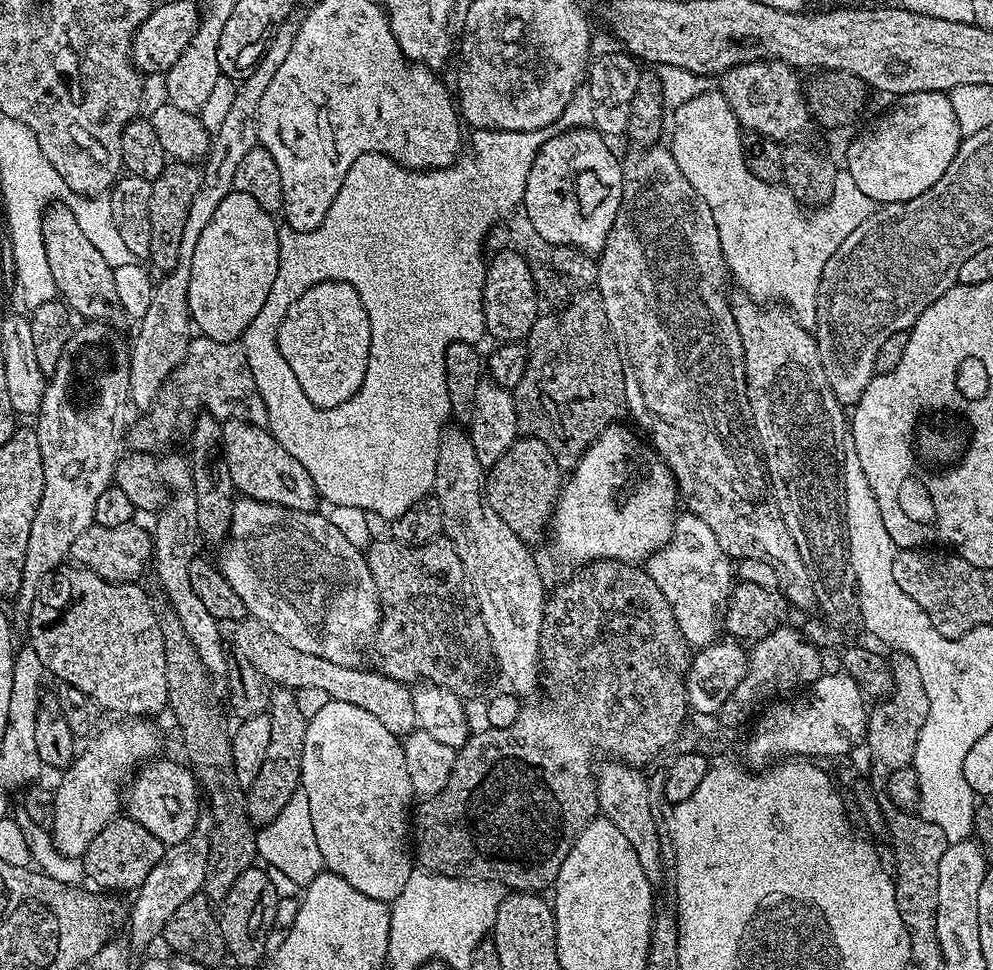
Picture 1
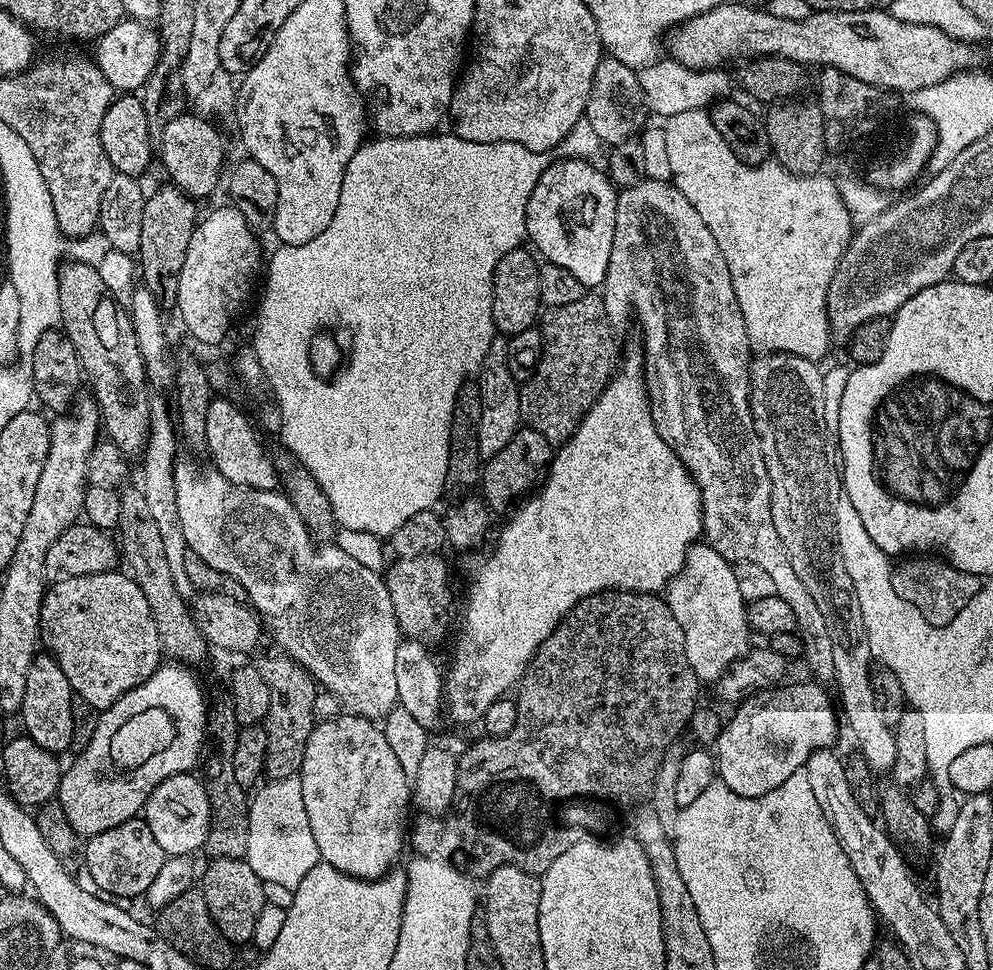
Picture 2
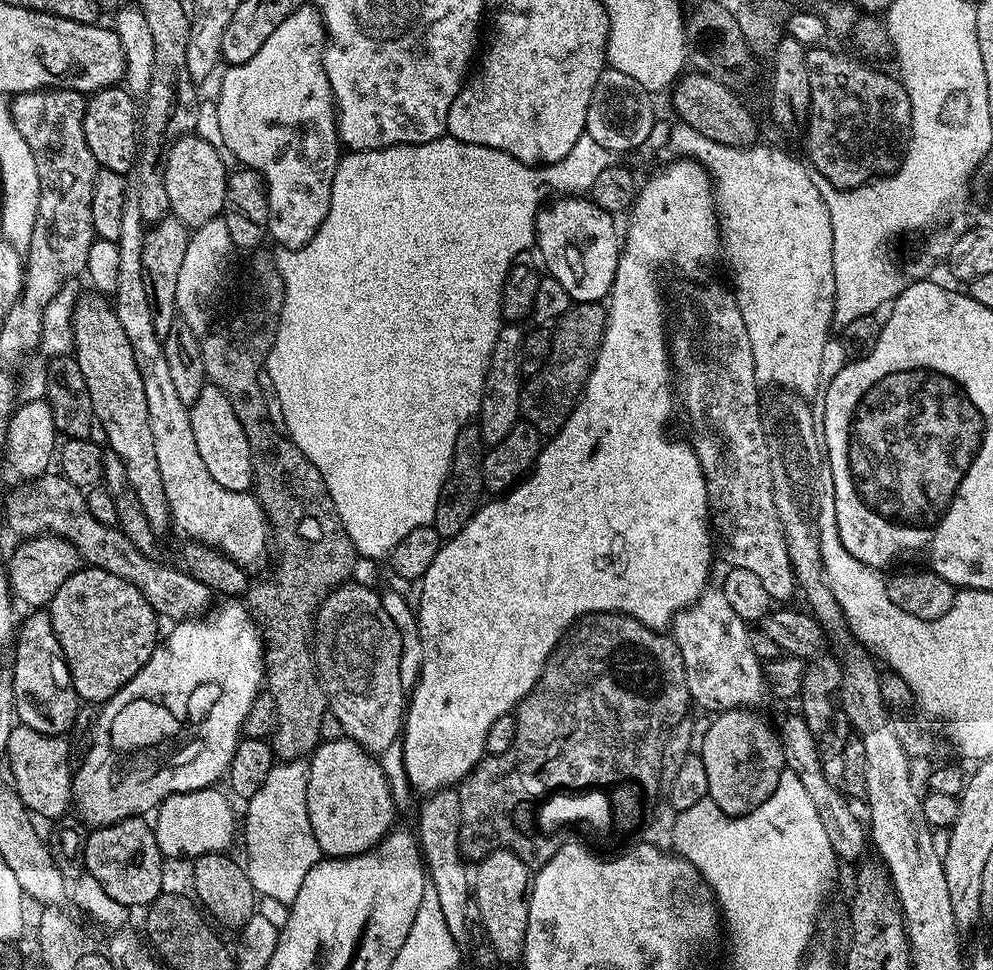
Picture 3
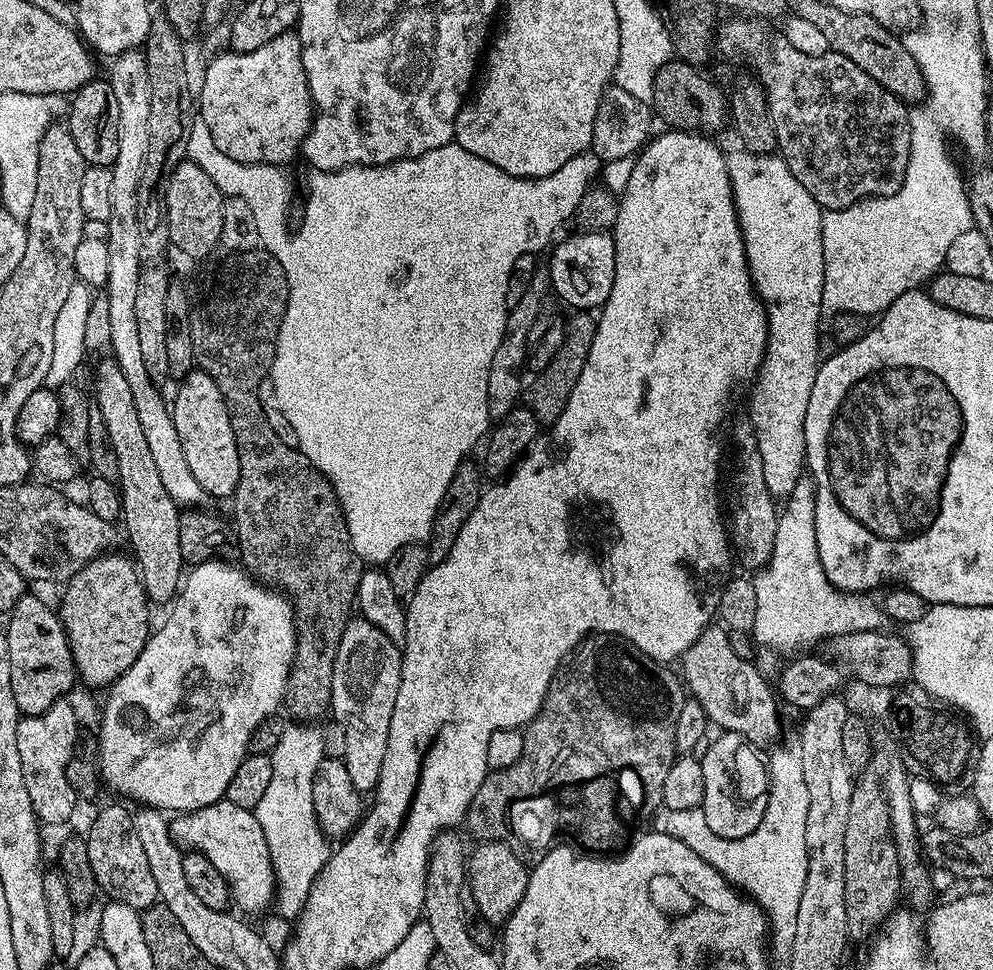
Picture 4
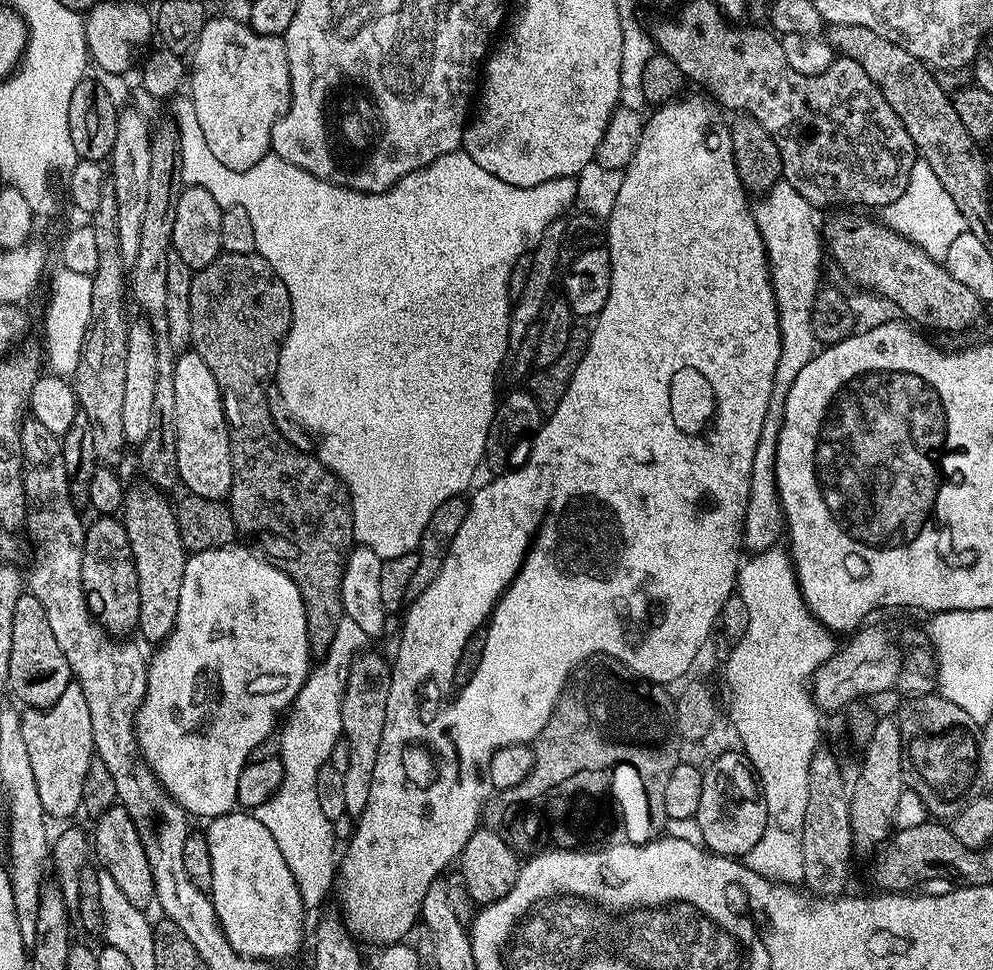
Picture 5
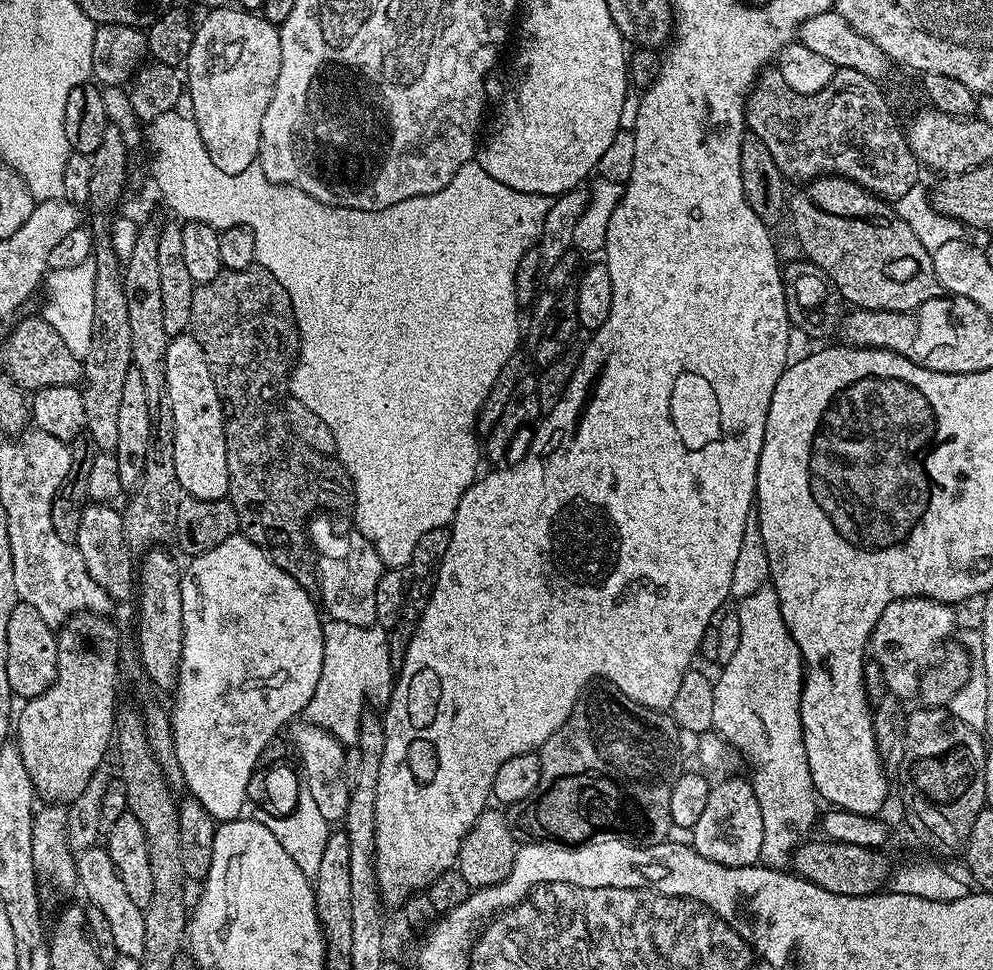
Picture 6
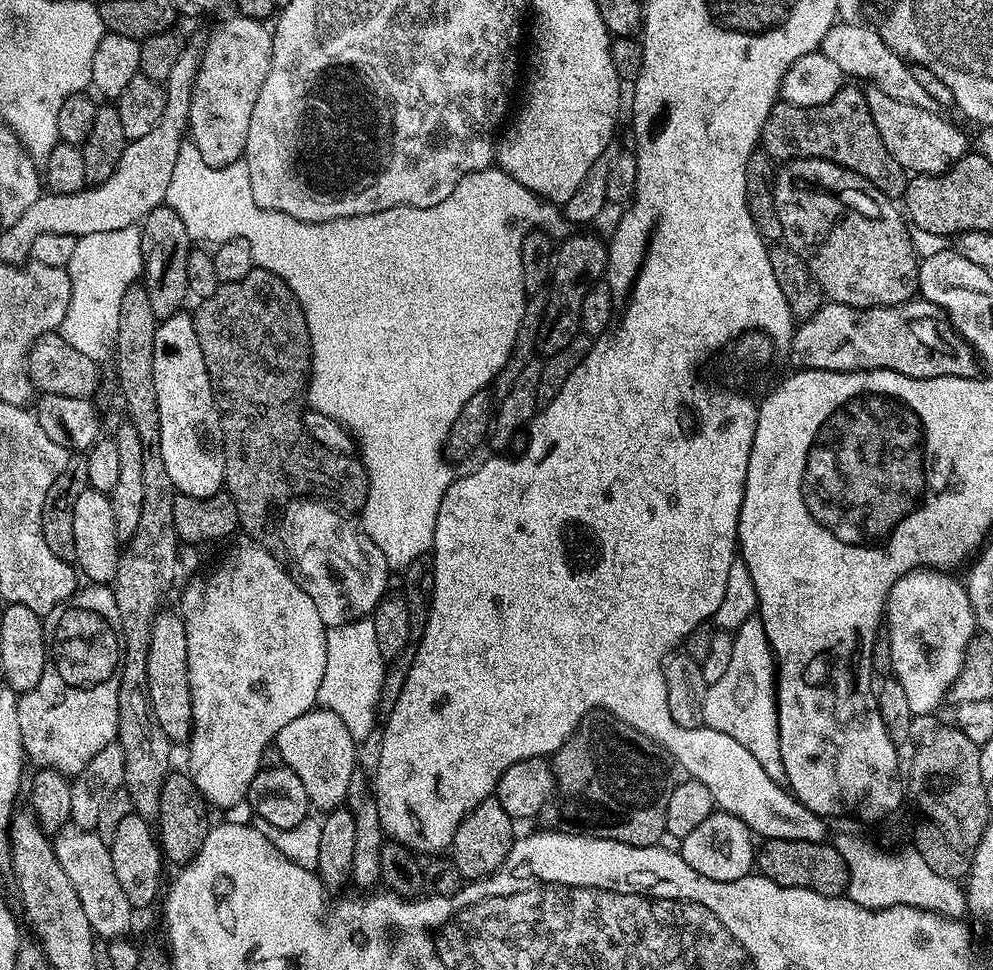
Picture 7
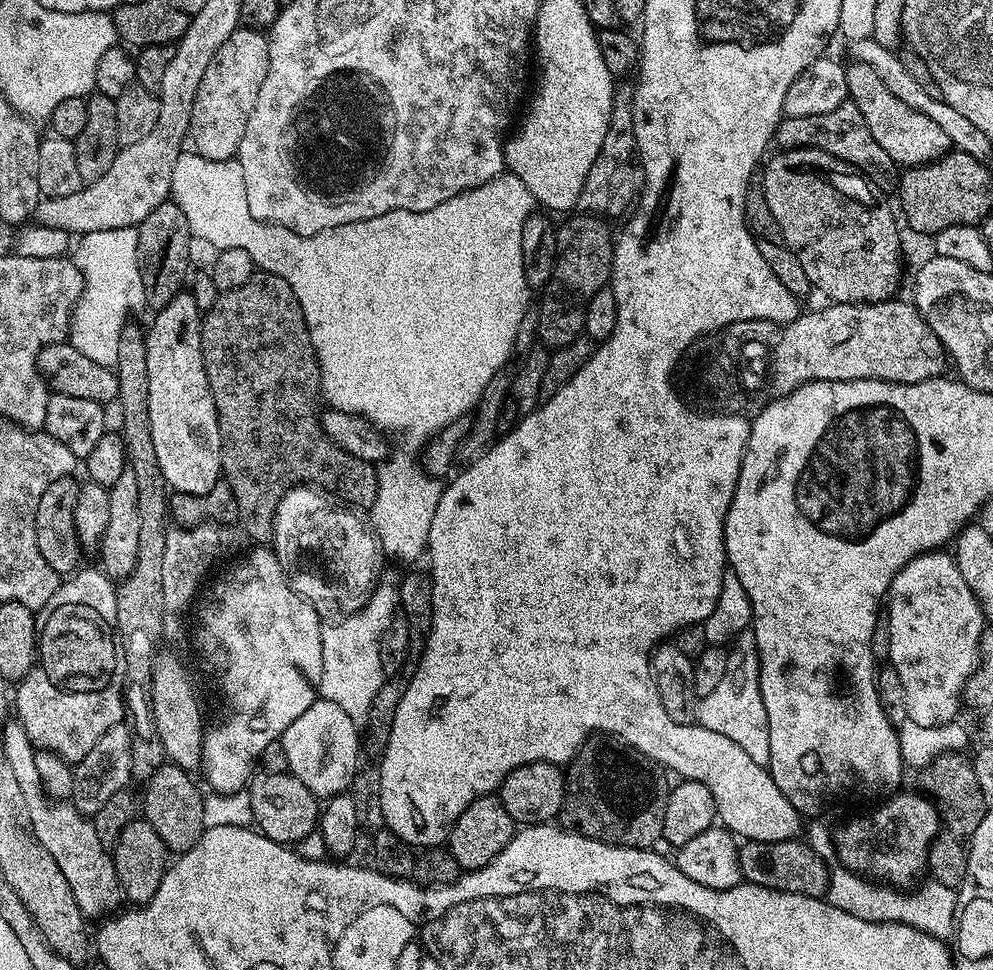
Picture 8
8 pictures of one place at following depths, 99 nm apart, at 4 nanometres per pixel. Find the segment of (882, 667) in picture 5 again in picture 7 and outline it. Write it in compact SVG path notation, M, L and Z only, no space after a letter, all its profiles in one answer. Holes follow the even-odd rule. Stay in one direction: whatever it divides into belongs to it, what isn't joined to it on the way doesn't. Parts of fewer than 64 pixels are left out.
M921 568L908 572L894 582L886 605L886 631L890 638L891 675L902 682L902 691L910 701L913 717L928 716L941 703L945 703L954 678L964 665L968 644L977 635L976 615L970 606L967 587L955 580L955 575L944 570Z

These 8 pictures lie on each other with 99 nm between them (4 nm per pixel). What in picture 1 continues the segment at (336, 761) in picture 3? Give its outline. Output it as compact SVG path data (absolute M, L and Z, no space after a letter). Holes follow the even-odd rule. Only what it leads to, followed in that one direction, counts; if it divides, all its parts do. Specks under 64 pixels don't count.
M330 700L314 717L308 718L306 726L306 746L302 746L302 766L300 767L300 788L310 798L310 822L314 822L314 838L318 838L318 850L322 850L324 868L335 876L342 877L354 890L362 890L375 900L391 902L402 894L406 882L410 882L414 871L414 856L410 851L410 813L414 808L414 793L410 774L406 770L406 758L404 757L404 745L391 732L374 718L367 710L359 706L350 705L349 702Z

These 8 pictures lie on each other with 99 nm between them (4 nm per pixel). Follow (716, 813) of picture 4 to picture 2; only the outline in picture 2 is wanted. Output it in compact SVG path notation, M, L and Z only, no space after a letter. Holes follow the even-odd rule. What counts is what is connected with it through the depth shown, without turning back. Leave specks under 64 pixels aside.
M819 683L790 684L788 692L800 700L800 704L792 704L791 698L780 692L784 690L772 690L741 700L733 711L737 712L723 721L714 755L719 783L724 783L731 795L758 798L770 794L770 790L782 786L790 774L801 771L813 752L833 747L841 724L833 697L828 697Z

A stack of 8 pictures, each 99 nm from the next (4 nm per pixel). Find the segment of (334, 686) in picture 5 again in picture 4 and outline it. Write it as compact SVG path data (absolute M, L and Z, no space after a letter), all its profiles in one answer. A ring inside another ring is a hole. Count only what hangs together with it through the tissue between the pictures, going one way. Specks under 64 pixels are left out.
M292 722L285 727L278 746L274 746L274 750L270 753L274 774L270 778L265 796L260 799L254 810L258 818L258 826L262 826L262 834L266 834L266 846L270 846L270 858L276 875L274 908L277 908L285 916L272 916L265 922L264 928L262 927L266 946L270 946L270 950L274 950L278 954L283 953L284 947L290 942L294 931L293 922L300 919L302 910L306 906L306 898L310 898L310 888L314 886L318 874L322 874L330 855L329 837L325 836L324 831L320 829L320 823L314 810L314 778L326 759L323 750L323 736L324 733L319 727L316 729L316 726L308 722Z

